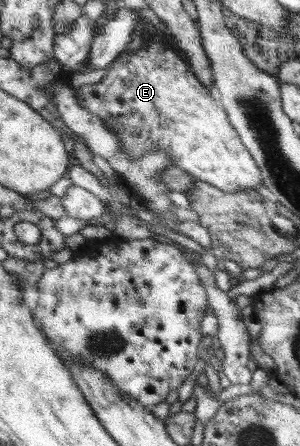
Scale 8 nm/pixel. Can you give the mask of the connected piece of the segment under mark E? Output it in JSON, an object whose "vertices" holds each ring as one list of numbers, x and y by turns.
{"vertices":[[147,35,147,41,136,51,123,50,108,66,108,73,101,81,80,86,74,91,74,95,81,108,98,115,102,123,107,124,117,137,123,138,122,151,133,159,139,159,154,149,162,149,175,166,223,191,250,190,263,184,258,164,242,144,241,136,235,131,216,96,195,79,195,75,181,61,181,57,175,55,175,51,167,49,163,41,157,41,157,35]]}

